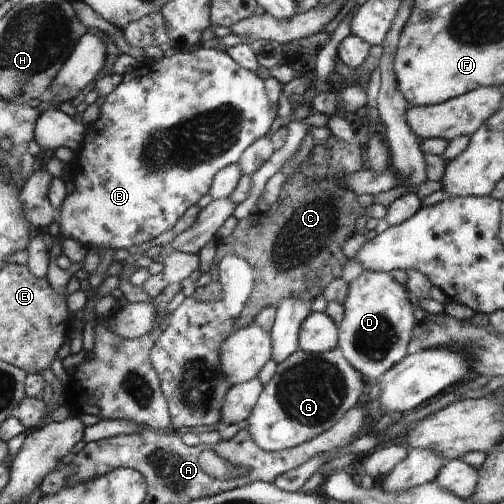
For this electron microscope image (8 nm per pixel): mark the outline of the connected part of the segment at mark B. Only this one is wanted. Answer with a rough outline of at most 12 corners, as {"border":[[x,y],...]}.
{"border":[[222,49],[147,59],[86,127],[55,235],[170,230],[274,118]]}

